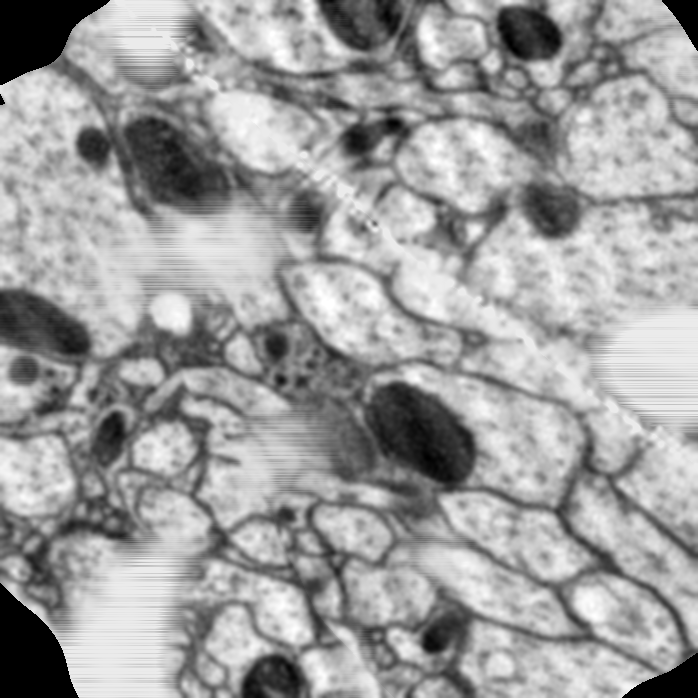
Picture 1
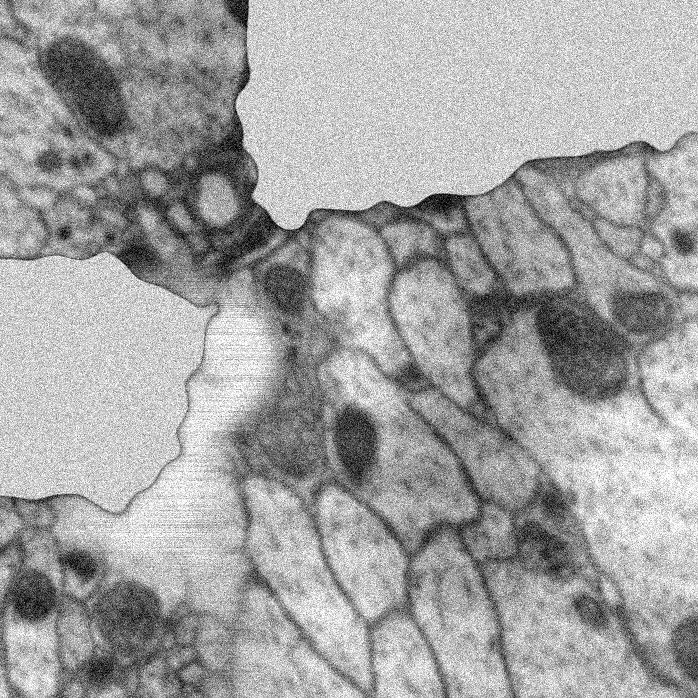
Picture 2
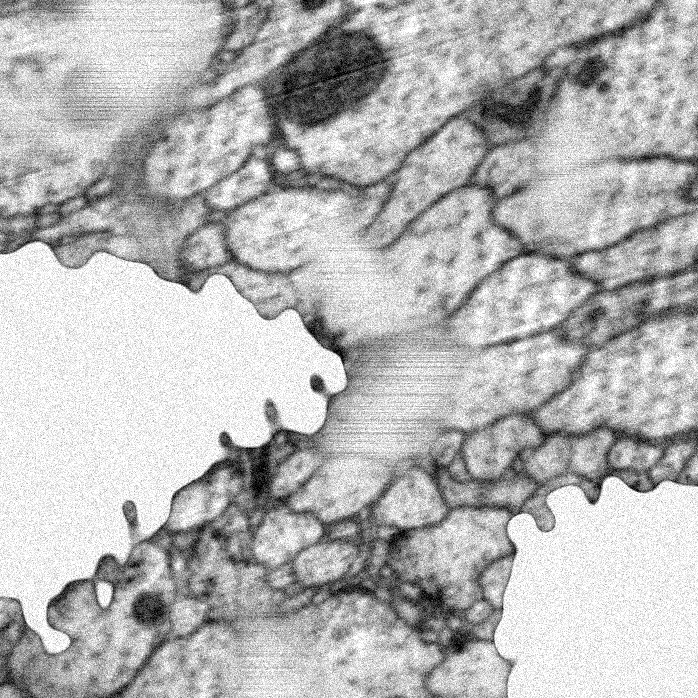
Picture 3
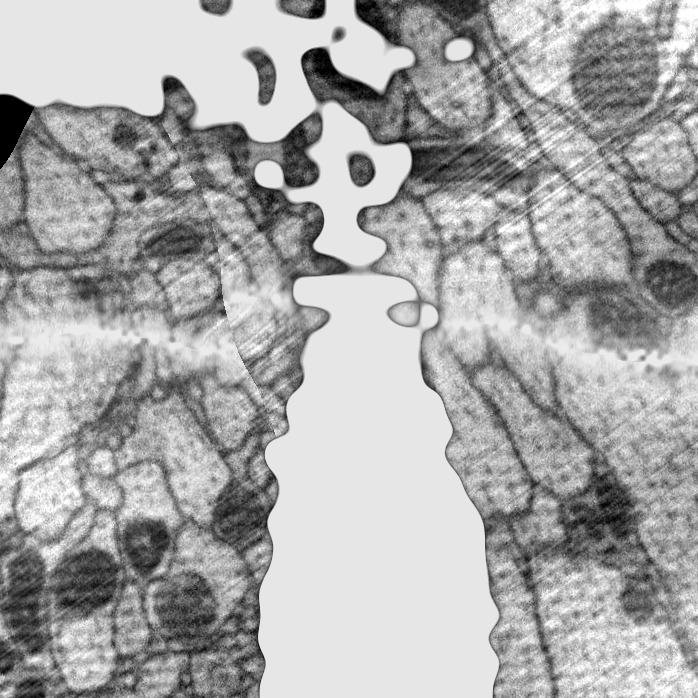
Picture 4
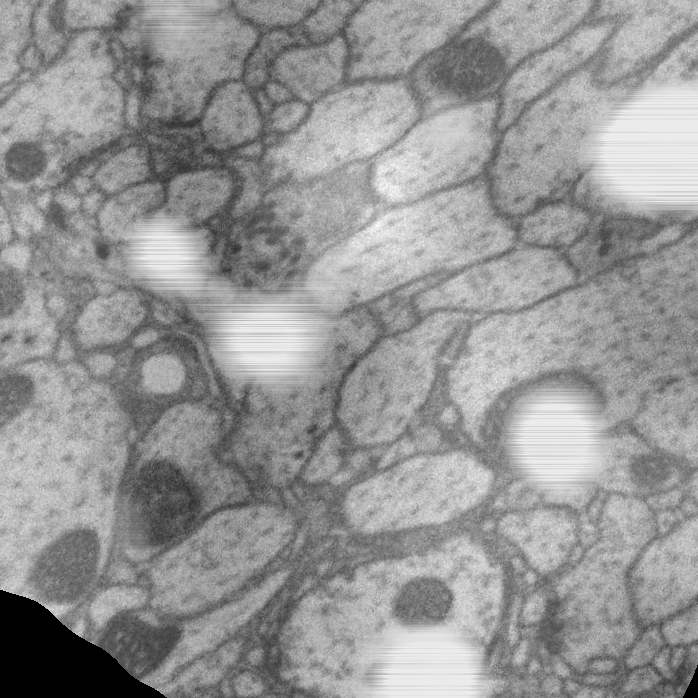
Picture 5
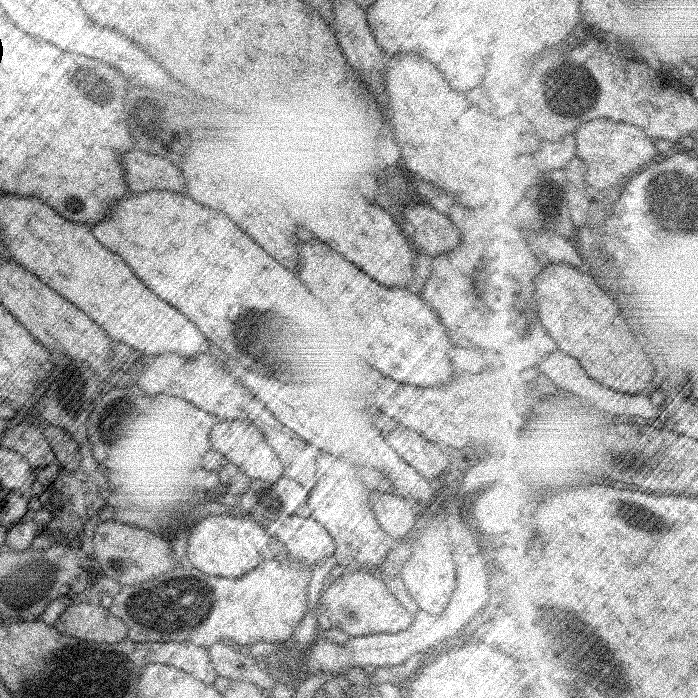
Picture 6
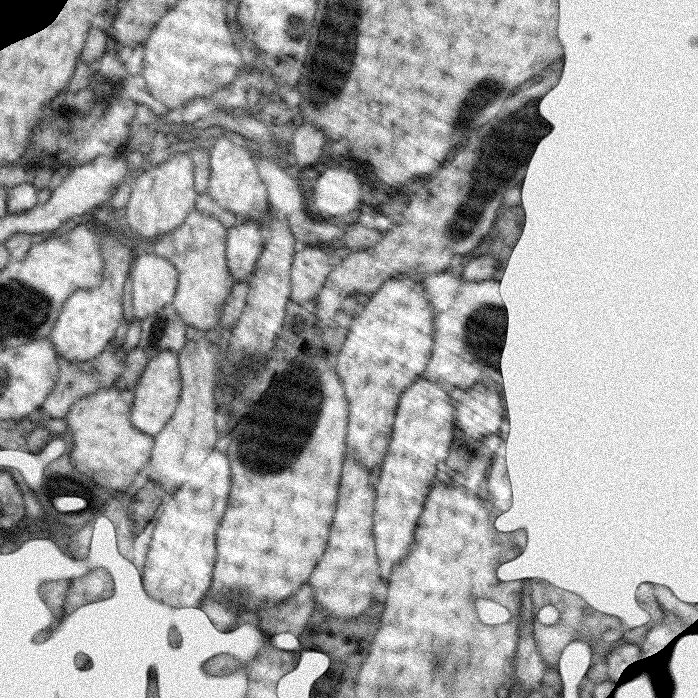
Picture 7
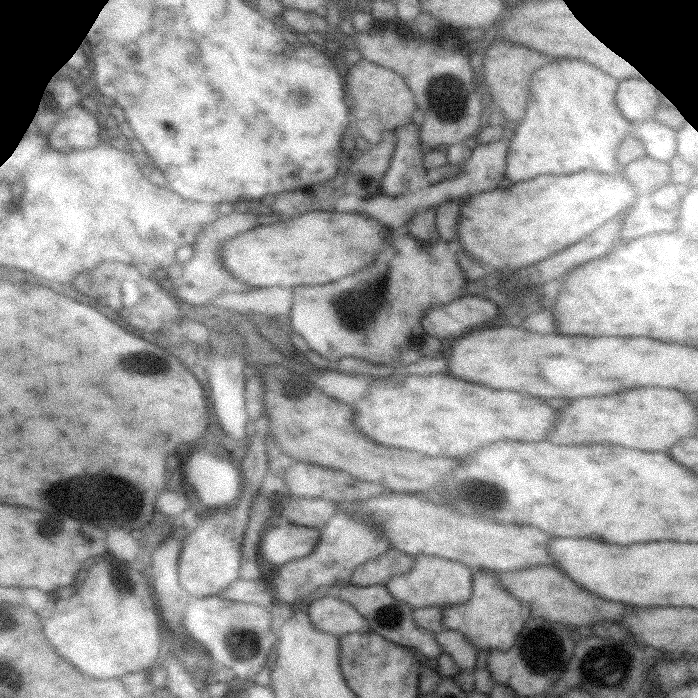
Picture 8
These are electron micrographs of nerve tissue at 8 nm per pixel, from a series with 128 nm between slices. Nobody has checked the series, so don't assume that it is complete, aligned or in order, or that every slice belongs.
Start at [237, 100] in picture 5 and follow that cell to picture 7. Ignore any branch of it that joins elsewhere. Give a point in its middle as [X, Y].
[155, 280]

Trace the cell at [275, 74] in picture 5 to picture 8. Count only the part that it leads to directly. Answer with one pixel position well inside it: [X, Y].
[434, 580]

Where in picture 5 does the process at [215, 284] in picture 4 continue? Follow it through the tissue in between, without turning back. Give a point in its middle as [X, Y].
[125, 218]

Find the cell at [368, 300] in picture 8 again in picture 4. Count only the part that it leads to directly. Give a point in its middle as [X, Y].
[462, 215]

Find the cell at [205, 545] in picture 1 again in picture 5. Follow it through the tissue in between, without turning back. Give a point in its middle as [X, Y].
[128, 166]

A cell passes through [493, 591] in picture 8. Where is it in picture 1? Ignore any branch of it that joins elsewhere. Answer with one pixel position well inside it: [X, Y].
[396, 590]

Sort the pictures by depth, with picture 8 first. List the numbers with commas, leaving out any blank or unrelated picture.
8, 6, 7, 1, 4, 2, 3, 5

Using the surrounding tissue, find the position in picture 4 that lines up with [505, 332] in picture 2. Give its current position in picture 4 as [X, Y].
[544, 301]

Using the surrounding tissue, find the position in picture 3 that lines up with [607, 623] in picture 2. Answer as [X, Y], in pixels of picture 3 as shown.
[617, 50]

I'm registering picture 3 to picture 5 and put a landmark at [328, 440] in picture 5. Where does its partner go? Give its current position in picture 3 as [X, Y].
[188, 256]

